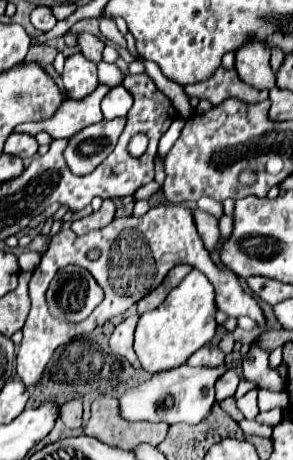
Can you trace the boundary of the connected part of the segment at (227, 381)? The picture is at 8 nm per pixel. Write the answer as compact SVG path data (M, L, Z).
M227 370L217 382L215 382L215 396L217 396L217 402L225 400L225 398L231 398L237 390L237 384L239 384L239 376L233 372L233 370Z

